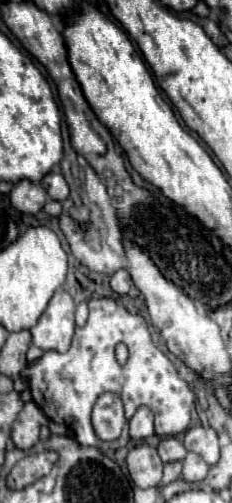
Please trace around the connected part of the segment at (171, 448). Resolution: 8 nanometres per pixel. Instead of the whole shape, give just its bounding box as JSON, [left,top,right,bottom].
[157,437,187,463]

